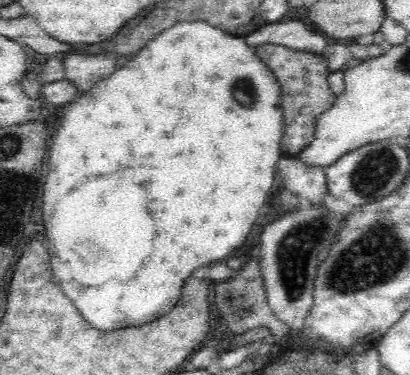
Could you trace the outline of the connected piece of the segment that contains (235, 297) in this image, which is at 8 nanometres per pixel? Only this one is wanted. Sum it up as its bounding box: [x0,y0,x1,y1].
[214,258,294,348]

